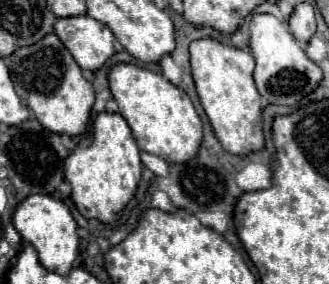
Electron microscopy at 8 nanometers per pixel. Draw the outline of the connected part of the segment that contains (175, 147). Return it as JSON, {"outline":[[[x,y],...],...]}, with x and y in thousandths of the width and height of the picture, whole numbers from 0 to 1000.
{"outline":[[[407,225],[340,232],[328,275],[347,352],[365,373],[365,401],[401,451],[426,528],[529,577],[559,577],[602,549],[614,500],[614,423],[559,317],[517,296],[492,261]]]}

